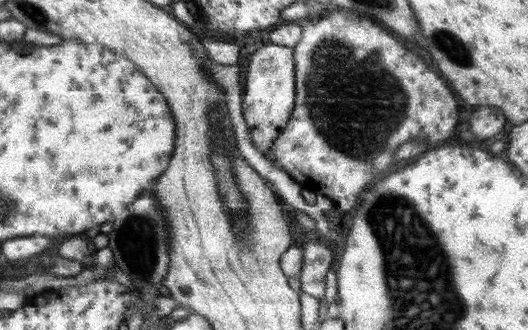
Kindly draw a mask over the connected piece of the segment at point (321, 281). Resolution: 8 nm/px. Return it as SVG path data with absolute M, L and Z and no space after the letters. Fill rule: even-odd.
M305 241L299 244L303 250L302 270L299 280L301 290L307 295L322 299L326 294L326 275L333 265L333 254L325 244Z

